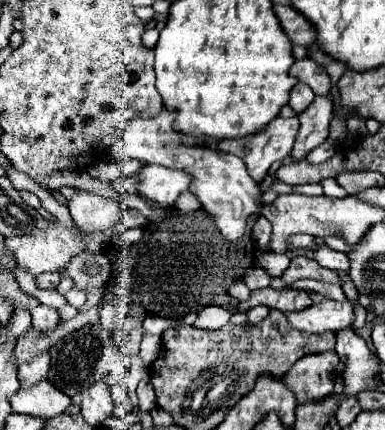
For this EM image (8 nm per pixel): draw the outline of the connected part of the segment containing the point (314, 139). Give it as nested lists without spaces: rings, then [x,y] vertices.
[[[317,95],[315,101],[299,115],[301,129],[291,151],[295,161],[301,161],[311,149],[327,141],[331,117],[333,117],[333,99],[329,95]]]

